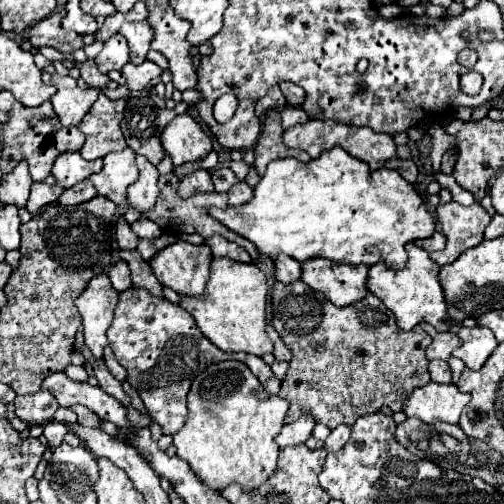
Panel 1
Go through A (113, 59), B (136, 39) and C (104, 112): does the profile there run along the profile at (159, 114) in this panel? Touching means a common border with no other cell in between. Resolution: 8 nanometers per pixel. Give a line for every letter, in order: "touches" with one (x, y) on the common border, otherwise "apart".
A: apart
B: apart
C: touches (120, 124)

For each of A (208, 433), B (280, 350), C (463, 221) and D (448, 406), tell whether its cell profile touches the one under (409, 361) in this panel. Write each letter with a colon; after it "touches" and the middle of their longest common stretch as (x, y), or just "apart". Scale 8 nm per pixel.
A: touches (288, 406)
B: touches (283, 342)
C: apart
D: touches (411, 393)

